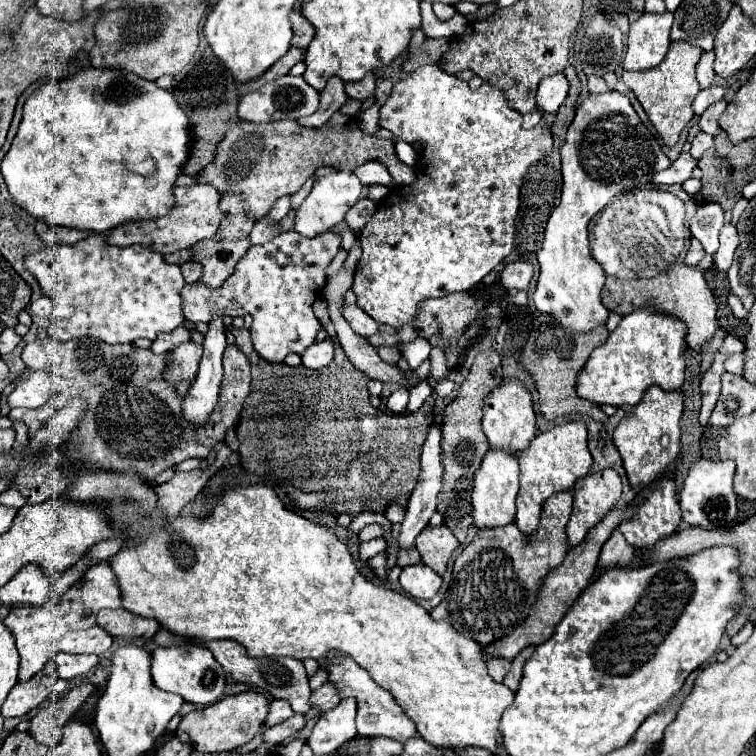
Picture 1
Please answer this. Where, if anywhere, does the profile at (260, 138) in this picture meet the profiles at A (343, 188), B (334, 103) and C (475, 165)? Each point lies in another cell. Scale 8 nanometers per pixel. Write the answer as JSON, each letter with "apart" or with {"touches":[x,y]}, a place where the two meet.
{"A":{"touches":[346,169]},"B":{"touches":[319,126]},"C":{"touches":[409,184]}}

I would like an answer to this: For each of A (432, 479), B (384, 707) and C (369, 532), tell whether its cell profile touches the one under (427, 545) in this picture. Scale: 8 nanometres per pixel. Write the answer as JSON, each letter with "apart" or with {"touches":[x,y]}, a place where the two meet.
{"A":{"touches":[418,535]},"B":"apart","C":"apart"}

